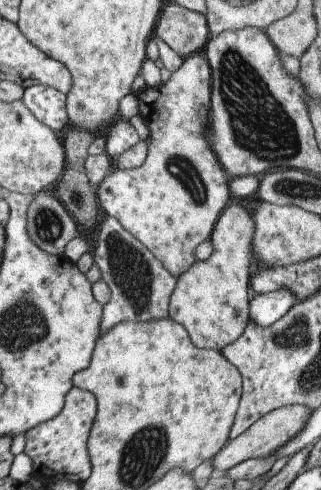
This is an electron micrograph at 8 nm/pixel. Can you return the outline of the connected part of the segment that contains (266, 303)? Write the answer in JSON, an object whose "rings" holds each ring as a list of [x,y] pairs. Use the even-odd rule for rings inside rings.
{"rings":[[[286,288],[258,294],[249,301],[249,319],[261,326],[270,325],[278,321],[296,302],[293,291]]]}

